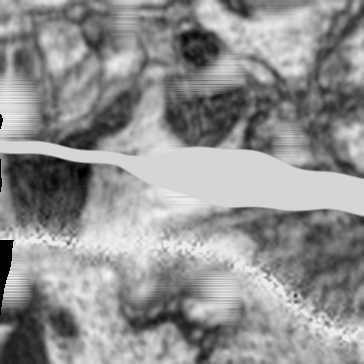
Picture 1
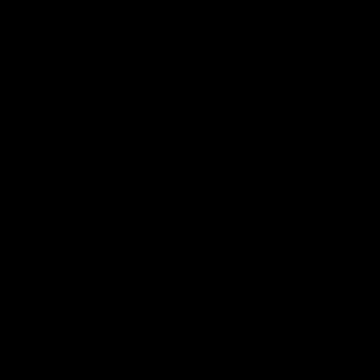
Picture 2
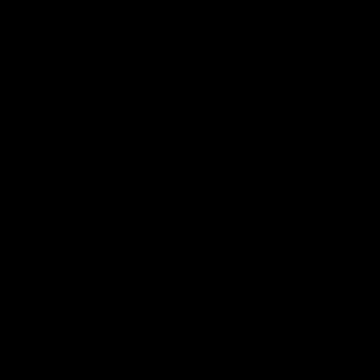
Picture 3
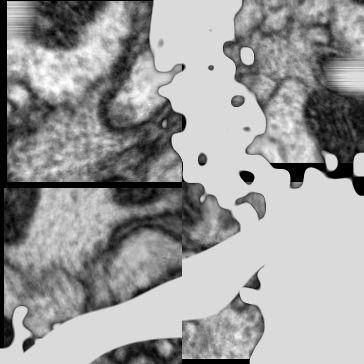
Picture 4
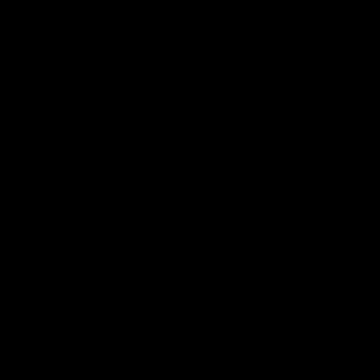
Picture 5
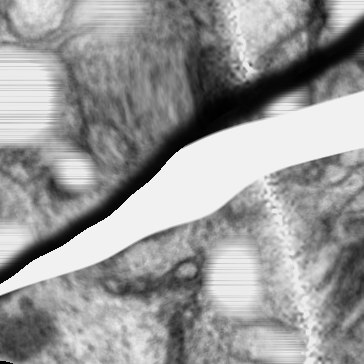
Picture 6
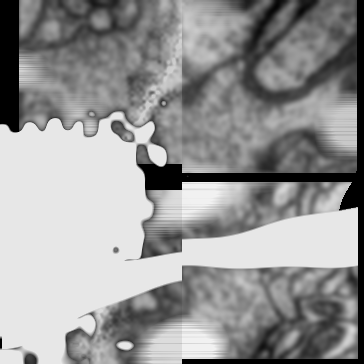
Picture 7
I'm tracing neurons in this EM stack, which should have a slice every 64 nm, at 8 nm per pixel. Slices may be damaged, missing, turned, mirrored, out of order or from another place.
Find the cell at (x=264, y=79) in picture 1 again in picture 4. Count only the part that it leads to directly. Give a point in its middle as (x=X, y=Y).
(x=20, y=96)

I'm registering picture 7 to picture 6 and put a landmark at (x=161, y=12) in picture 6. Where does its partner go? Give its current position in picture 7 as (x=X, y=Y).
(x=112, y=49)

